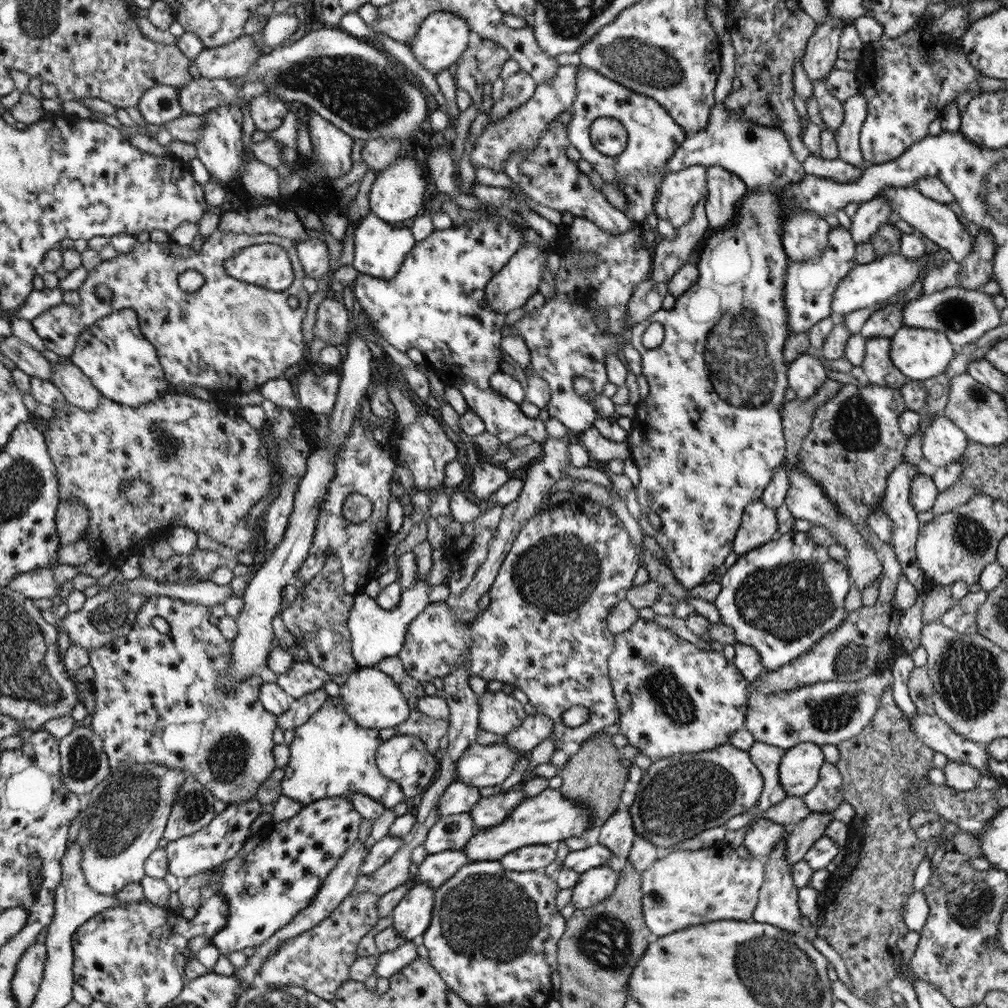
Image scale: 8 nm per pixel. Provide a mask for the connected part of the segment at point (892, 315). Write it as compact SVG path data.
M896 302L896 304L890 304L886 308L873 312L862 326L860 336L866 339L873 337L892 338L903 326L904 305L904 302Z

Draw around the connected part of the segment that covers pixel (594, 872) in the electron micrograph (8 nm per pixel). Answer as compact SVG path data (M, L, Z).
M605 864L596 868L590 868L579 876L578 883L573 887L571 904L576 910L584 911L601 904L617 886L619 872L615 872Z

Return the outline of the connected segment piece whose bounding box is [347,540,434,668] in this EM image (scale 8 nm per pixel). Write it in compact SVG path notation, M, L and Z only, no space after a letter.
M426 540L418 544L412 552L415 554L415 566L418 567L416 582L412 587L403 590L401 601L396 608L381 609L375 599L371 599L364 592L360 591L354 594L356 595L355 606L352 607L348 617L347 628L351 631L352 654L355 657L357 668L376 667L376 664L385 657L400 654L402 646L404 646L404 636L406 636L408 624L431 603L428 591L432 584L426 582L426 577L432 569L432 553L434 551Z

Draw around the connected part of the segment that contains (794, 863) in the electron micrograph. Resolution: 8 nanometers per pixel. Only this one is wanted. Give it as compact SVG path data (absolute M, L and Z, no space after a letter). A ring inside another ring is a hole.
M811 812L800 823L790 827L786 838L786 852L784 852L788 867L795 868L803 862L808 849L825 835L826 826L832 822L832 819L833 813Z

